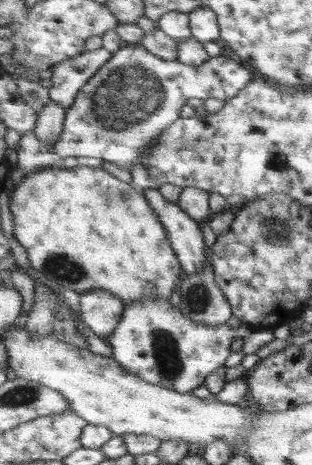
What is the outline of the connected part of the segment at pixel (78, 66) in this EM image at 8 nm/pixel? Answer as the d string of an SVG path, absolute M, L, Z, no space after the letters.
M108 49L87 50L68 61L55 64L51 69L51 99L69 109L83 86L111 59Z

